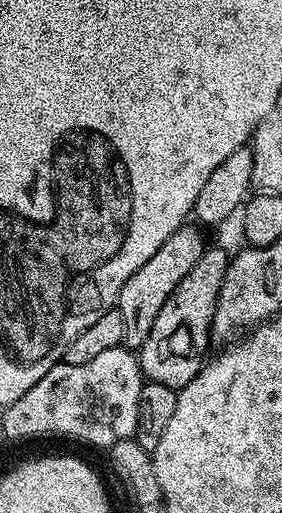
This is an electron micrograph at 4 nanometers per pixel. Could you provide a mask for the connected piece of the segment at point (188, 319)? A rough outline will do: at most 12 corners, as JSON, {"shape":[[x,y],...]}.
{"shape":[[207,247],[137,349],[149,382],[188,386],[207,359],[231,257]]}

